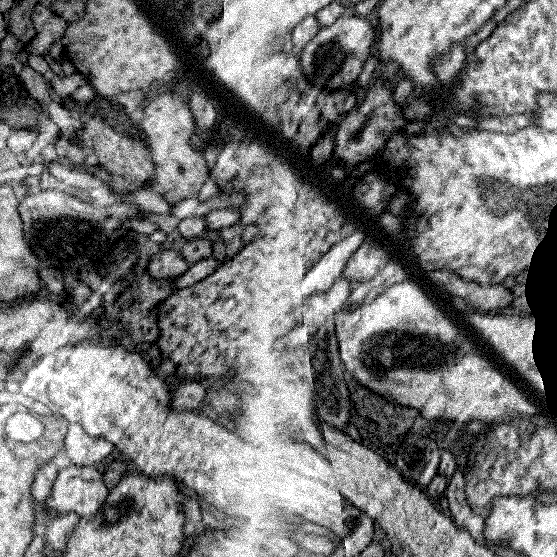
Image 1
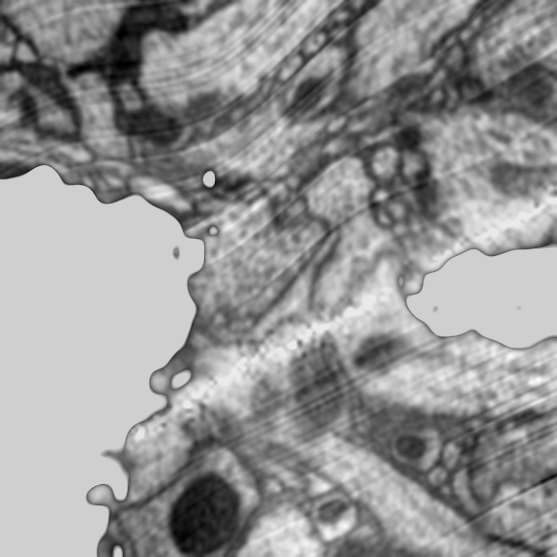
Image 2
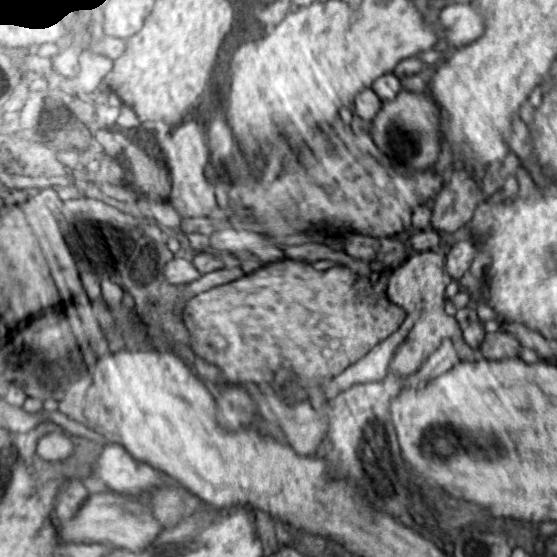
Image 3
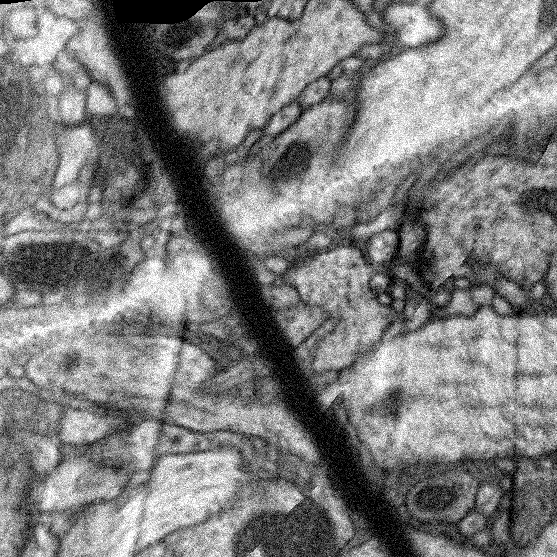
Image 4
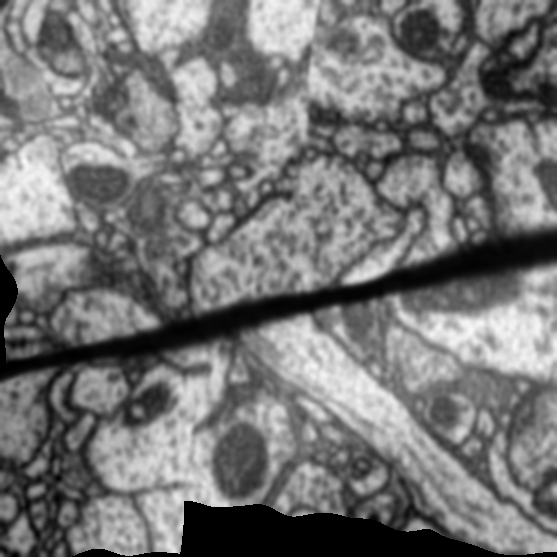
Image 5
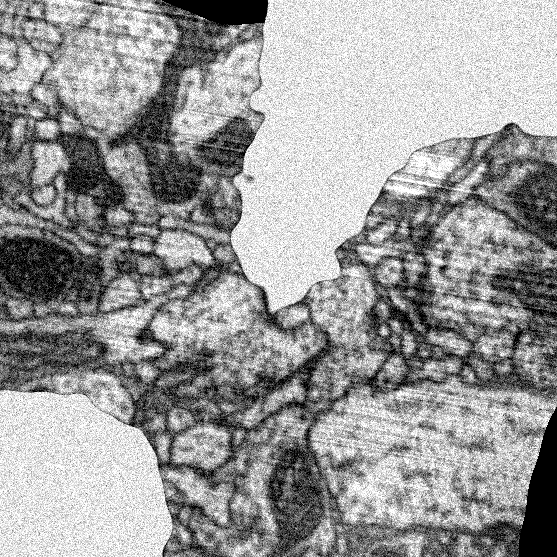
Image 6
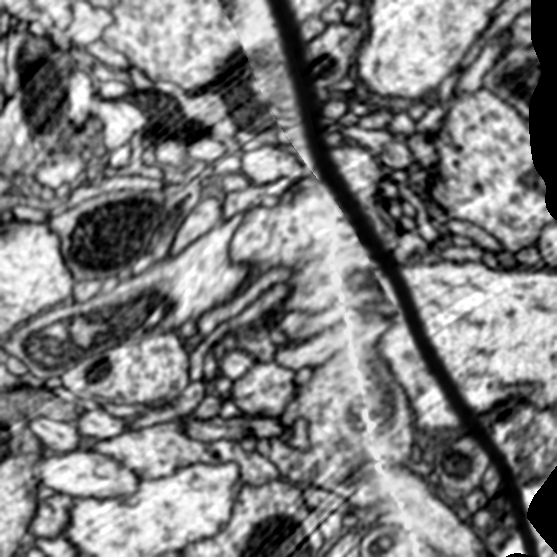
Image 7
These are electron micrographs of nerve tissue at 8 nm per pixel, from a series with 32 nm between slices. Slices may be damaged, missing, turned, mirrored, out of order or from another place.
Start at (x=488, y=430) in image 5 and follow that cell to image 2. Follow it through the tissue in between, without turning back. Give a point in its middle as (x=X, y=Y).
(x=453, y=451)

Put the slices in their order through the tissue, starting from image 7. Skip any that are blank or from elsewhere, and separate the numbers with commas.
7, 6, 4, 2, 3, 1, 5

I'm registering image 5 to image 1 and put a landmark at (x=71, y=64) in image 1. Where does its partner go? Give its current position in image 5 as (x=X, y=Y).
(x=117, y=16)

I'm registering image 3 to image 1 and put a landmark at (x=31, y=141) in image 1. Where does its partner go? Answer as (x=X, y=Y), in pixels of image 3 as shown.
(x=78, y=156)

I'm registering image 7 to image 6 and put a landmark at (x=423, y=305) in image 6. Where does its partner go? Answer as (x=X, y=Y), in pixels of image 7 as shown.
(x=437, y=194)

